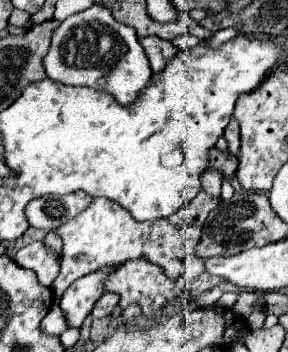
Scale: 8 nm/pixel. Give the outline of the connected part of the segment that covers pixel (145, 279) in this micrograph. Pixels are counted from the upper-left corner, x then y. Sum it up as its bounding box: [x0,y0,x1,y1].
[106,257,176,317]

